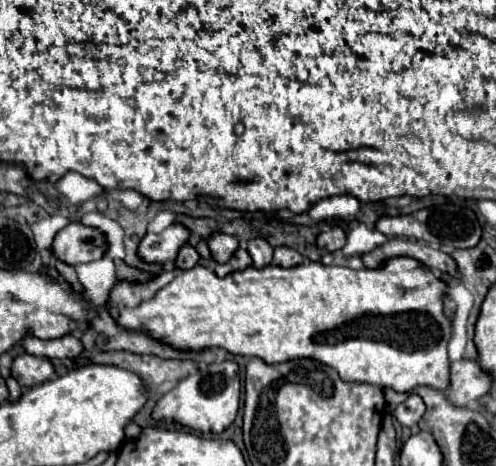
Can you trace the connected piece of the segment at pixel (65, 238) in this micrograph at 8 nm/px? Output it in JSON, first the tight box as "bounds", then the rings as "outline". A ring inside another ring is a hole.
{"bounds":[52,222,106,266],"outline":[[[70,222],[62,228],[52,242],[52,254],[70,266],[100,260],[106,252],[106,240],[102,232],[88,228],[80,222]]]}

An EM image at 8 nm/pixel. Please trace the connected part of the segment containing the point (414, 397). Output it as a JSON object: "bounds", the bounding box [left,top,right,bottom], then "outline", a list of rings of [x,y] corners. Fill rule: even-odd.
{"bounds":[394,394,426,426],"outline":[[[410,394],[402,404],[396,406],[394,416],[402,426],[412,426],[412,424],[418,424],[418,420],[424,416],[424,410],[426,406],[422,398],[418,394]]]}

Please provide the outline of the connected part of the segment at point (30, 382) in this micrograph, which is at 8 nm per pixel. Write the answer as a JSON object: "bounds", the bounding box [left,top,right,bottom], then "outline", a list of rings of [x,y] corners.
{"bounds":[12,354,54,386],"outline":[[[20,354],[12,362],[12,376],[20,382],[20,386],[36,386],[46,382],[54,376],[54,366],[48,358],[32,356],[32,354]]]}

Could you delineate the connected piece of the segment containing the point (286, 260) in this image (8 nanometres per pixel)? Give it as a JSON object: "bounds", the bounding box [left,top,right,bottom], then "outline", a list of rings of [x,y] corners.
{"bounds":[272,246,304,268],"outline":[[[282,246],[282,248],[276,248],[276,250],[274,250],[274,260],[272,260],[272,264],[276,264],[276,266],[292,268],[292,266],[298,266],[298,264],[302,264],[302,262],[304,262],[304,258],[302,258],[296,250],[292,250],[292,248]]]}

